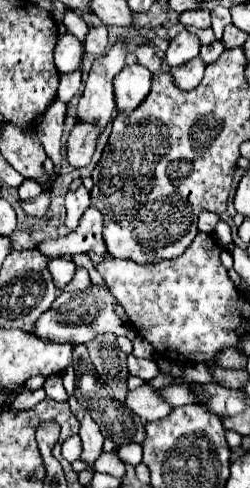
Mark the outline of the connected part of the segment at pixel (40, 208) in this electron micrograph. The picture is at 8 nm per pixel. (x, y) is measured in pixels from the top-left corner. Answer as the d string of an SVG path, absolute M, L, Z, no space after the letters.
M41 192L37 198L23 200L23 202L21 202L21 208L23 208L23 212L25 212L27 216L37 216L37 218L41 218L41 216L45 216L45 212L47 212L47 208L49 208L49 198L51 198L49 192Z

